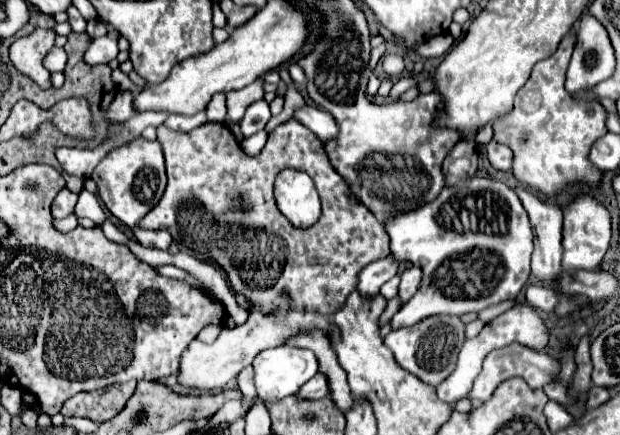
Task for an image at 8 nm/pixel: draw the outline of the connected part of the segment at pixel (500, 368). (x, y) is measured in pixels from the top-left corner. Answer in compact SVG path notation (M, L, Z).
M511 343L507 347L501 347L501 349L495 349L491 351L485 361L483 361L483 371L479 373L479 377L475 379L475 385L471 389L471 393L467 395L467 399L479 399L479 401L487 401L493 391L497 389L497 385L501 385L505 379L511 379L511 377L523 377L533 389L539 389L543 387L545 383L549 383L559 371L559 361L555 361L553 357L545 355L545 353L537 353L521 343Z

